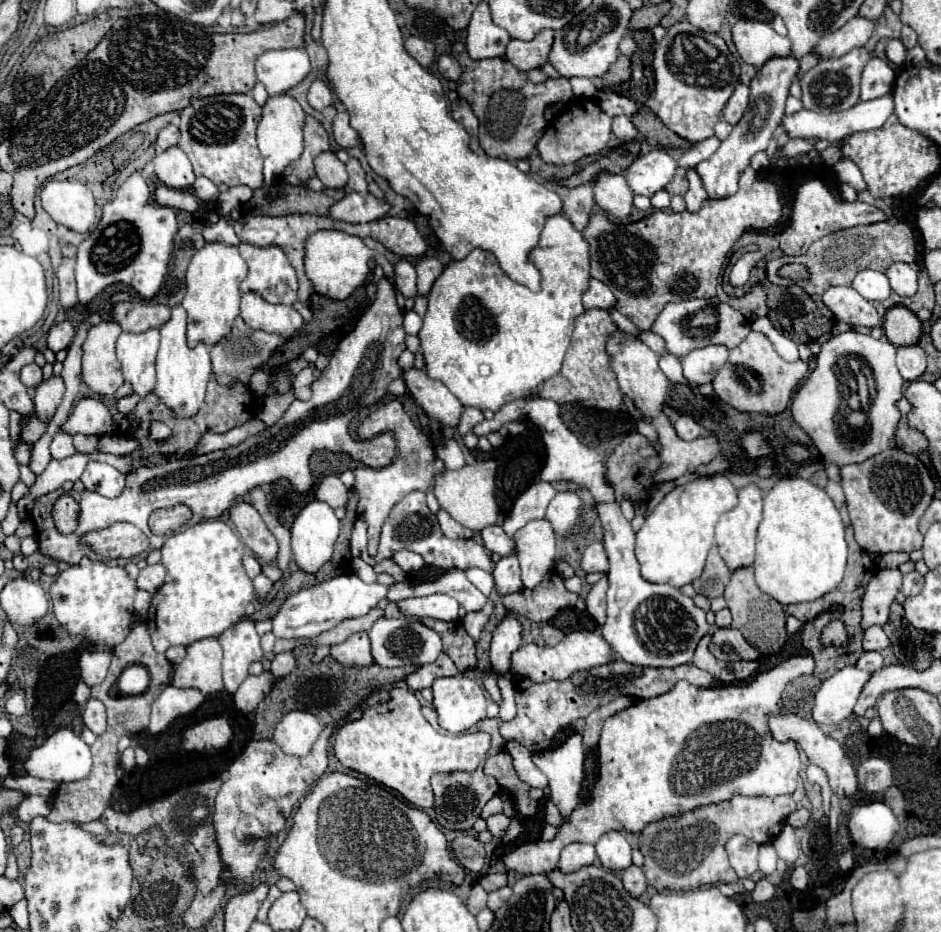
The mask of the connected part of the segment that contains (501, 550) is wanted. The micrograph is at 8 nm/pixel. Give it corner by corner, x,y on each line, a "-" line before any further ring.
489,525
481,531
481,537
483,537
483,545
487,547
491,553
497,553
499,557
507,557
513,549
513,555
517,553
515,551
515,543
511,541
511,537
503,531
501,525

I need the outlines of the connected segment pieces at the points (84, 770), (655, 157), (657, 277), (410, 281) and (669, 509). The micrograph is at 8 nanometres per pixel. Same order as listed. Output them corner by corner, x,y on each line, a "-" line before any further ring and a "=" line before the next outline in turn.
59,729
51,737
47,737
47,741
41,747
35,747
31,751
29,759
25,761
25,769
31,777
49,779
49,781
57,781
57,783
79,781
79,779
85,779
91,771
91,749
71,729
=
653,149
647,155
637,157
625,171
625,179
633,193
653,197
675,175
677,163
665,149
=
748,167
739,178
739,191
725,199
707,199
703,201
697,213
681,211
667,213
655,211
649,217
643,217
635,223
619,225
607,219
607,215
597,213
589,217
589,225
583,231
585,241
589,243
591,257
591,277
603,281
611,293
615,295
615,309
621,311
629,321
633,321
641,331
649,331
657,315
663,311
667,303
679,303
693,299
711,299
715,297
715,283
719,277
719,269
725,263
725,257
733,243
747,229
766,230
775,225
781,217
781,201
777,187
771,181
756,178
757,172
=
401,259
395,263
395,283
397,289
405,295
405,297
415,297
417,289
415,289
415,269
407,259
=
725,475
709,479
695,479
687,485
675,487
651,511
643,527
637,531
635,557
641,565
641,575
649,583
669,583
683,587
701,577
707,553
713,545
713,531
717,519
737,505
737,489

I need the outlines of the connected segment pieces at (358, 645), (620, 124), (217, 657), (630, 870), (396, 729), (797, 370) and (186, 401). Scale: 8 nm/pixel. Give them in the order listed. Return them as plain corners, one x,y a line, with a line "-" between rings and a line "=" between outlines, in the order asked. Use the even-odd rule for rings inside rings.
353,633
343,643
331,647
331,657
341,665
371,665
371,649
367,633
=
621,115
621,117
613,117
613,133
615,137
623,139
623,141
633,141
637,139
637,129
633,127
633,123
629,121
629,117
=
217,637
197,639
187,645
187,657
173,667
171,685
175,687
197,687
205,695
223,689
221,679
223,649
=
627,867
621,875
621,881
625,885
625,889
629,891
631,897
641,897
643,891
647,889
647,881
645,881
645,875
643,875
643,869
641,867
=
391,687
389,699
363,707
363,715
345,723
333,739
333,755
353,771
383,783
401,793
409,803
421,809
433,805
429,779
435,773
475,771
489,751
491,739
485,733
459,733
443,735
435,731
421,713
421,703
411,689
-
419,733
419,737
415,735
=
751,331
745,341
741,341
737,347
729,351
725,367
713,379
713,389
721,401
735,407
737,411
775,415
787,409
799,381
803,381
807,373
809,373
807,363
803,361
789,363
781,359
767,335
=
181,305
171,307
171,317
167,323
161,325
161,347
157,353
157,385
155,393
165,401
167,407
173,407
177,415
189,417
201,409
205,387
211,375
211,361
209,361
209,347
205,343
197,343
195,347
187,345
185,325
187,313

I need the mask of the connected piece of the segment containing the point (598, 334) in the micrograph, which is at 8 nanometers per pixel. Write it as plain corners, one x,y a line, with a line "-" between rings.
589,309
581,313
575,319
575,331
571,339
571,347
567,349
565,361
561,371
547,379
541,389
539,397
551,399
557,403
569,403
569,401
579,401
587,407
597,407
597,409
611,409
617,411
623,403
623,393
619,391
617,379
609,367
609,357
605,353
605,339
615,331
615,325
605,309

